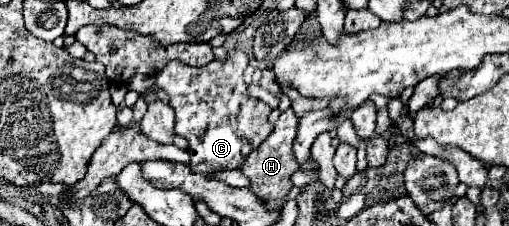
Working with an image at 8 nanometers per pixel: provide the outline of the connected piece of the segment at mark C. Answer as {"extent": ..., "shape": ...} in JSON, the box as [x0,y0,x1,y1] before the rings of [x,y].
{"extent":[144,50,272,174],"shape":[[[236,50],[228,54],[228,60],[216,62],[215,59],[202,68],[172,60],[158,76],[154,76],[154,84],[144,92],[146,96],[164,90],[170,96],[170,106],[176,112],[174,132],[190,142],[188,166],[192,172],[208,174],[234,170],[270,134],[272,126],[268,124],[268,114],[272,108],[246,94],[246,82],[242,78],[246,66],[248,56]]]}

